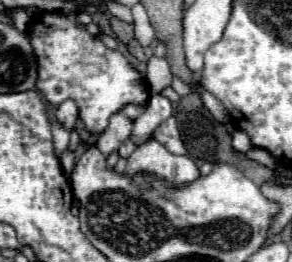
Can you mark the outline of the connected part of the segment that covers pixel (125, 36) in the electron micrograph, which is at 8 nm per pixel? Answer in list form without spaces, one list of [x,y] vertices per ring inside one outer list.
[[[111,20],[111,28],[123,44],[127,44],[133,38],[133,24],[127,24],[121,20]]]

